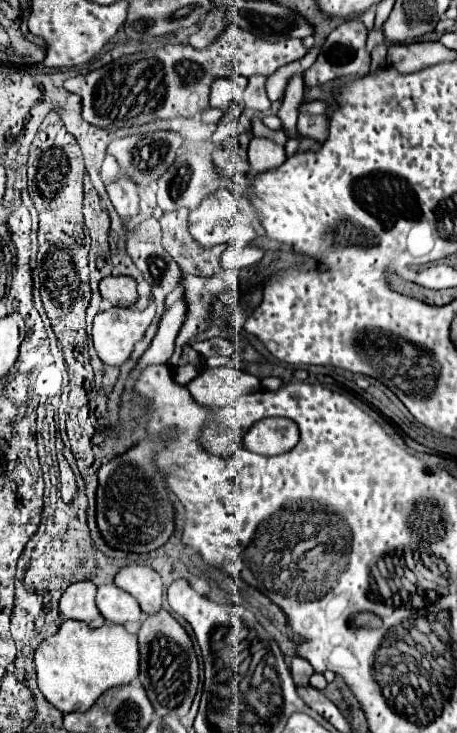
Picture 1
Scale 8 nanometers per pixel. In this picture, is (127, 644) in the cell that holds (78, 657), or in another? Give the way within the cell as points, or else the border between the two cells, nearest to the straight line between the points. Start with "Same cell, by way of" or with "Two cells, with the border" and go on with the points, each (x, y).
Same cell, by way of (99, 651)

